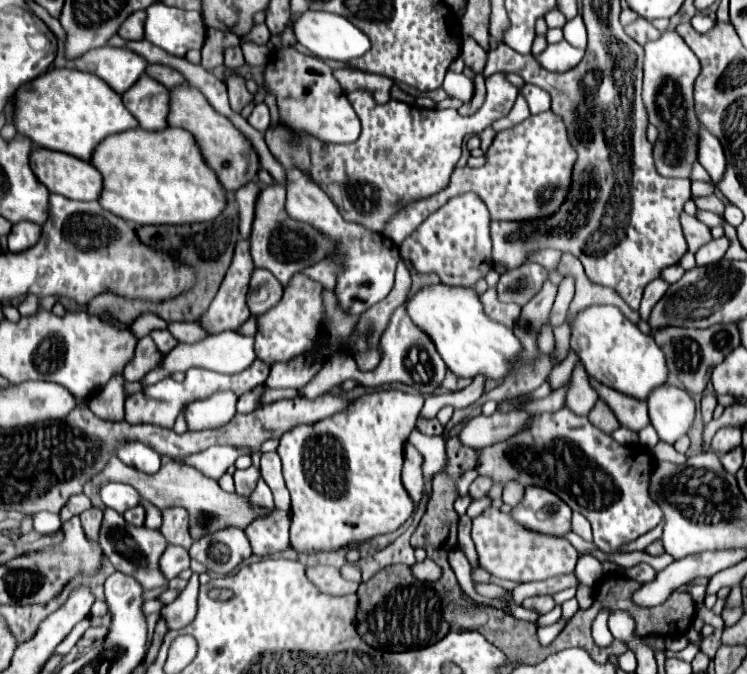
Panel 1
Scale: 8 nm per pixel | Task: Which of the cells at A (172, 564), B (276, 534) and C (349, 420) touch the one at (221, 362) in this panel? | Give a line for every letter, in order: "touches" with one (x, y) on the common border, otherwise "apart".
A: apart
B: apart
C: apart

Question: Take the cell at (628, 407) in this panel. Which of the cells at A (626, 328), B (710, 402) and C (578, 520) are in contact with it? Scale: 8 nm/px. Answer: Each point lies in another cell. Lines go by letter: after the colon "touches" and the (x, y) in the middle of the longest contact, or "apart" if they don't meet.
A: touches (616, 389)
B: apart
C: apart

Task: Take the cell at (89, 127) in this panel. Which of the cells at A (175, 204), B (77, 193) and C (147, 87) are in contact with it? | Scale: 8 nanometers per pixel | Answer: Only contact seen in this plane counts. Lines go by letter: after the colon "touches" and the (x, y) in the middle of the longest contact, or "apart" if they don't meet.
A: touches (110, 137)
B: touches (64, 153)
C: touches (129, 110)

